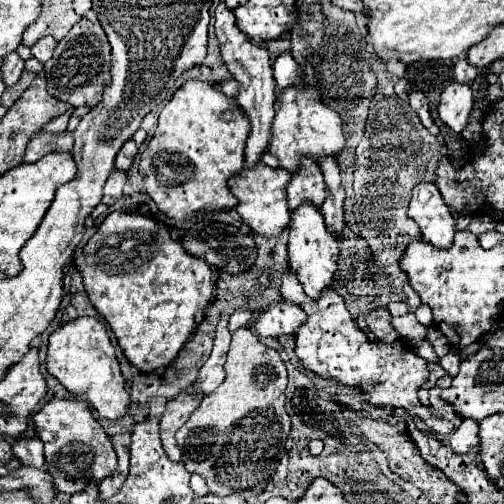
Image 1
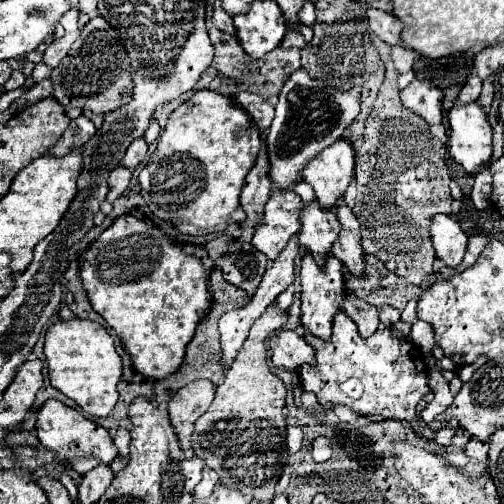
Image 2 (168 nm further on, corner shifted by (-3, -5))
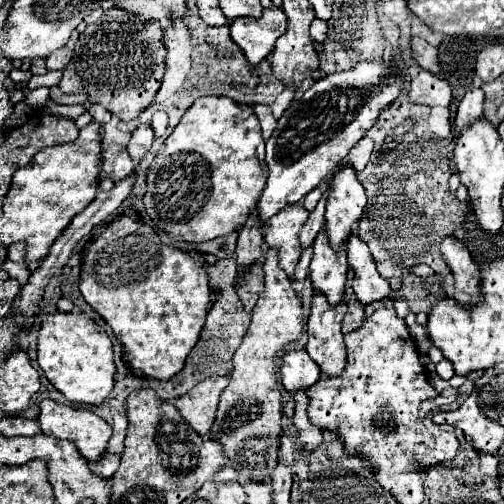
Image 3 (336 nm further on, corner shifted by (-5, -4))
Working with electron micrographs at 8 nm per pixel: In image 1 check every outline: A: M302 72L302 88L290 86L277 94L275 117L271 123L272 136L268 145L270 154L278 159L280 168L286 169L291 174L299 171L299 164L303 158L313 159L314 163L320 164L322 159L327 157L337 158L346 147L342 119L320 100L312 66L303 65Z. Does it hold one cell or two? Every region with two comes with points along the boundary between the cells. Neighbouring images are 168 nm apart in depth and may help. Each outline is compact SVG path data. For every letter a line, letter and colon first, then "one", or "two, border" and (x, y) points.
A: one

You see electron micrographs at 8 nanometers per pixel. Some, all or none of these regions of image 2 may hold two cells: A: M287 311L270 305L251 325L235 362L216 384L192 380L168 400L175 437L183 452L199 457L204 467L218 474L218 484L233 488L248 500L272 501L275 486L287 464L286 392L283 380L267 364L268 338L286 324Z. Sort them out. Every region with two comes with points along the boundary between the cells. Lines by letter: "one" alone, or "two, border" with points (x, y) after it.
A: two, border (217, 384), (211, 403), (193, 424), (189, 440), (191, 451)

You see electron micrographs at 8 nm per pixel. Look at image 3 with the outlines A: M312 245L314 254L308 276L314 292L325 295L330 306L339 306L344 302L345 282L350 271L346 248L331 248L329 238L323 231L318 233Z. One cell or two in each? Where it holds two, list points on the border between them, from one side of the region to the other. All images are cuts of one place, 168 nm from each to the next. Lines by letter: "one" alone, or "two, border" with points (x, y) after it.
A: one

